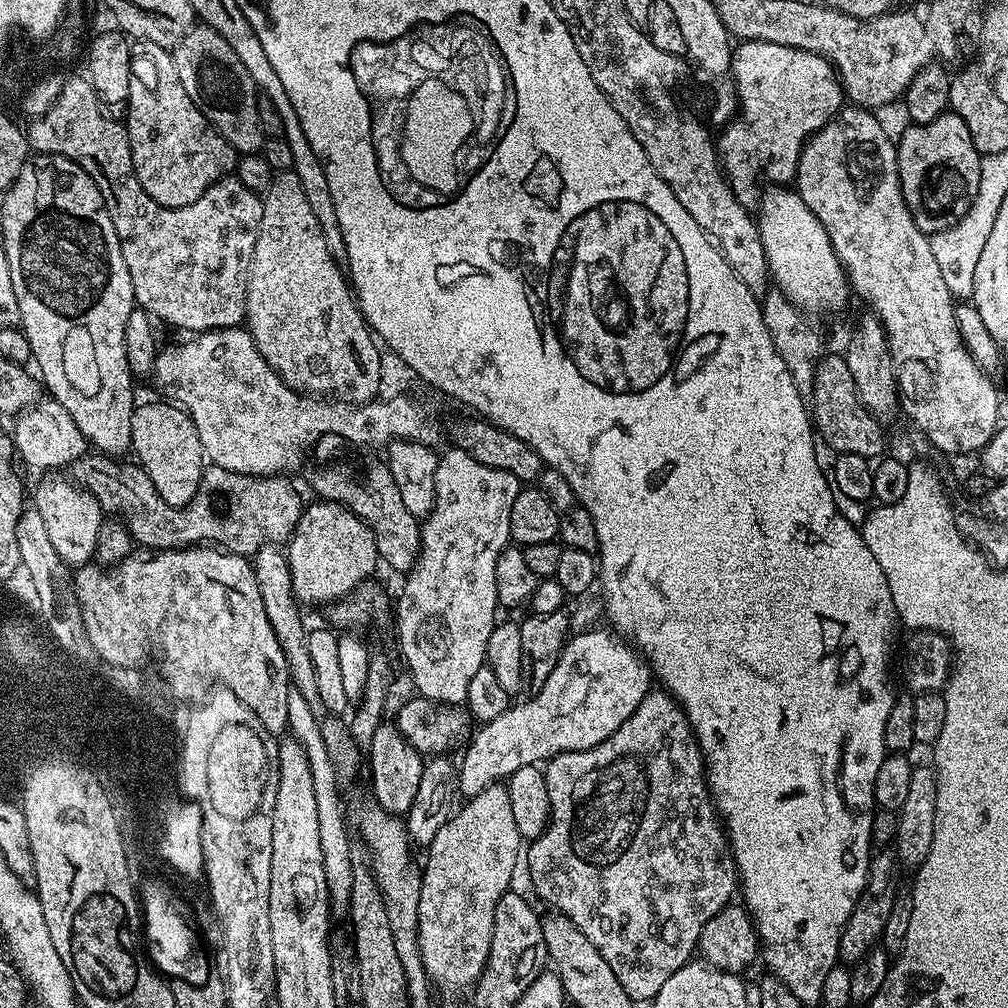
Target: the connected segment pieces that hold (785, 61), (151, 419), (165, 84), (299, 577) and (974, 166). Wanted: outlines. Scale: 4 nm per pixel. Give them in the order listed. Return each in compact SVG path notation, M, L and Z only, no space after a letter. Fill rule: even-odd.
M746 40L735 45L732 54L732 66L730 69L730 79L736 84L736 99L738 101L738 111L727 124L723 125L721 136L718 136L718 155L720 163L727 177L728 185L732 187L732 192L736 196L736 201L749 210L755 209L762 199L762 191L760 187L763 184L772 184L768 186L788 186L795 181L796 167L800 162L800 155L804 150L805 143L811 138L815 132L822 126L826 126L833 116L841 111L842 105L845 103L846 97L844 89L841 85L839 76L836 75L835 68L828 63L826 58L822 58L813 52L806 50L798 50L797 48L787 48L786 46L778 46L778 42L762 42L761 40Z
M171 403L140 404L132 410L130 418L131 455L136 455L139 467L154 482L154 490L166 502L175 508L186 506L200 485L204 476L206 457L204 447L198 438L198 430L183 408Z
M140 42L131 49L132 81L126 101L132 169L144 193L163 208L196 204L207 188L235 169L238 153L190 102L169 49Z
M332 500L309 503L286 548L292 573L292 594L301 604L330 604L348 595L368 579L368 560L377 561L373 532L344 504Z
M949 110L929 124L912 124L901 134L896 144L896 161L900 185L906 206L918 226L918 230L935 234L954 226L970 210L982 183L982 153L974 146L966 122Z

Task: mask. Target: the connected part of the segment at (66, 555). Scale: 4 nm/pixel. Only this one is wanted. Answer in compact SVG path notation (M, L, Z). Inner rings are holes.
M46 478L37 484L32 506L40 514L46 534L65 564L84 566L93 559L96 536L104 521L104 509L92 495L69 479Z

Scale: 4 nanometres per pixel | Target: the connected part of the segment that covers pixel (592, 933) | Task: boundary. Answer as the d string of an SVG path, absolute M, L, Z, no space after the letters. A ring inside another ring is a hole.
M652 690L646 698L642 698L638 710L634 710L634 714L630 714L630 718L626 718L626 722L622 722L622 726L618 726L618 730L614 730L614 734L610 734L606 742L598 742L598 746L581 752L560 752L547 761L543 769L548 795L548 824L544 833L526 848L526 864L528 860L528 876L532 879L532 888L546 903L552 904L548 906L568 918L590 942L594 942L594 946L598 946L598 954L606 958L606 966L614 970L618 982L622 982L622 990L626 990L626 994L630 994L630 998L637 1002L653 1000L658 990L662 990L666 978L670 978L670 974L693 959L706 922L710 922L714 914L728 907L735 897L732 895L735 892L737 895L738 892L736 860L732 857L732 848L728 844L728 833L724 831L708 791L704 757L693 751L696 747L696 736L678 701L669 692Z

